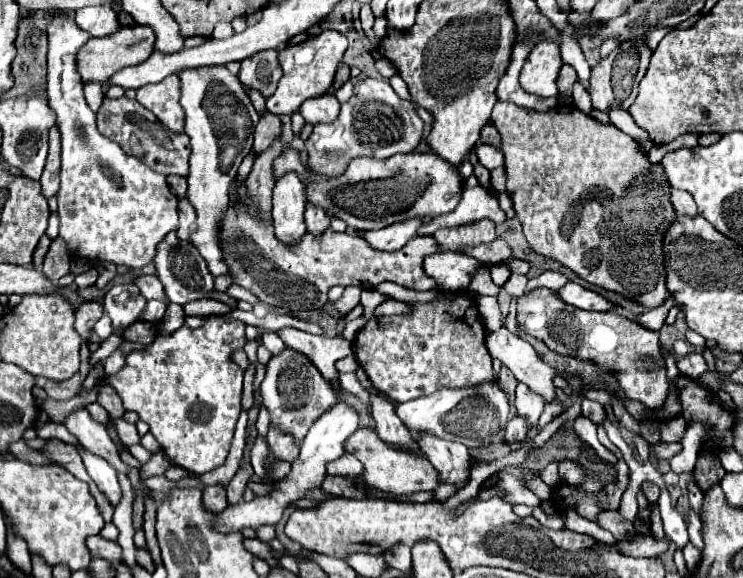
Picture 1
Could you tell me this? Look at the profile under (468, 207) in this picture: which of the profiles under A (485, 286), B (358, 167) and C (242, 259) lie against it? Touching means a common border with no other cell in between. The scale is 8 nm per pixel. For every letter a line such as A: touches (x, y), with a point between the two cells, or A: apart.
A: apart
B: touches (449, 212)
C: touches (423, 236)

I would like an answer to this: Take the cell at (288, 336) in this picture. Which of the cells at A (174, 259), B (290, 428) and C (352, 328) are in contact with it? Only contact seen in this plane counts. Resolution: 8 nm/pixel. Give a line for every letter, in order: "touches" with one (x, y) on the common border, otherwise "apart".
A: apart
B: touches (314, 367)
C: touches (346, 338)

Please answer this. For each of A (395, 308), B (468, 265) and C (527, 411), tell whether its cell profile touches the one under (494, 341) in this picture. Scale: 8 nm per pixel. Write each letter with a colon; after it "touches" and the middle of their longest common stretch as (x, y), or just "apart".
A: apart
B: apart
C: touches (533, 391)

